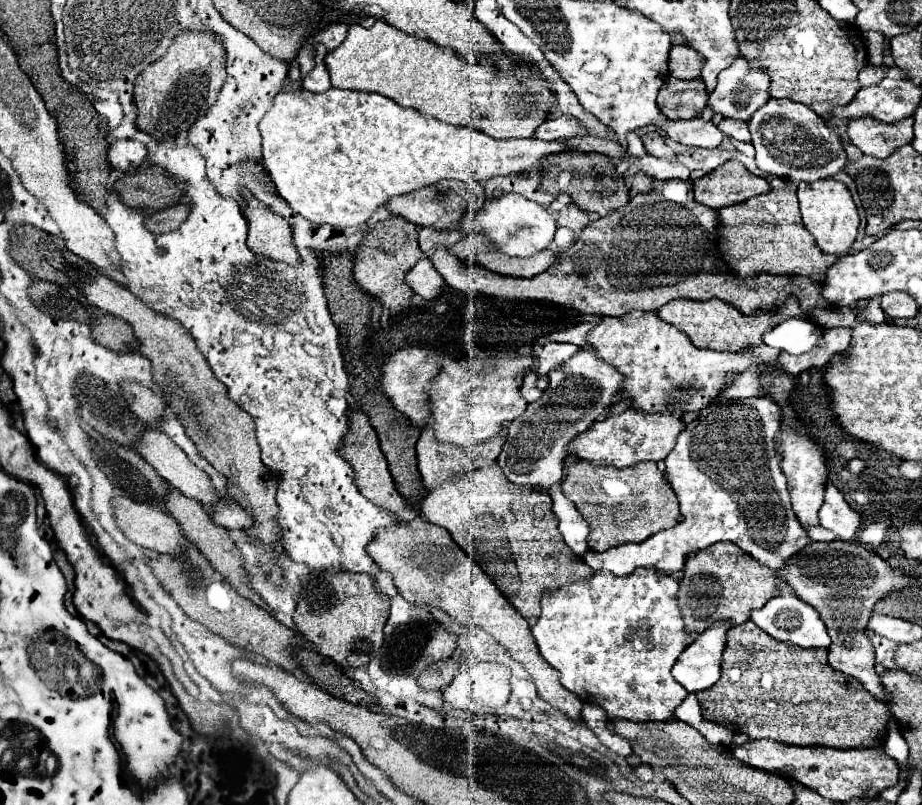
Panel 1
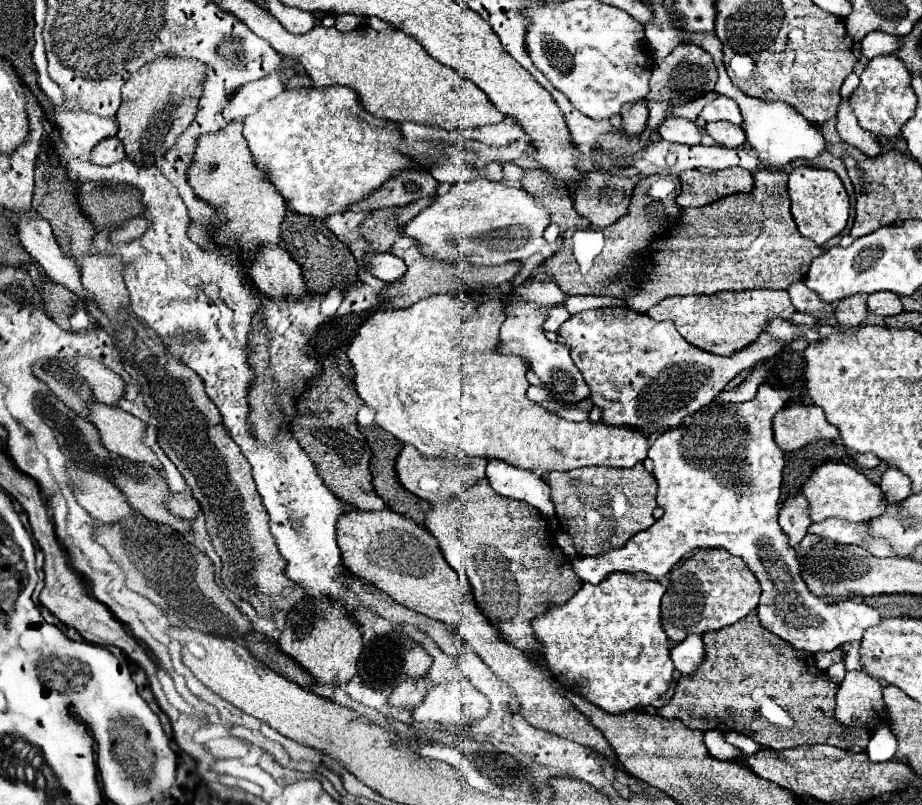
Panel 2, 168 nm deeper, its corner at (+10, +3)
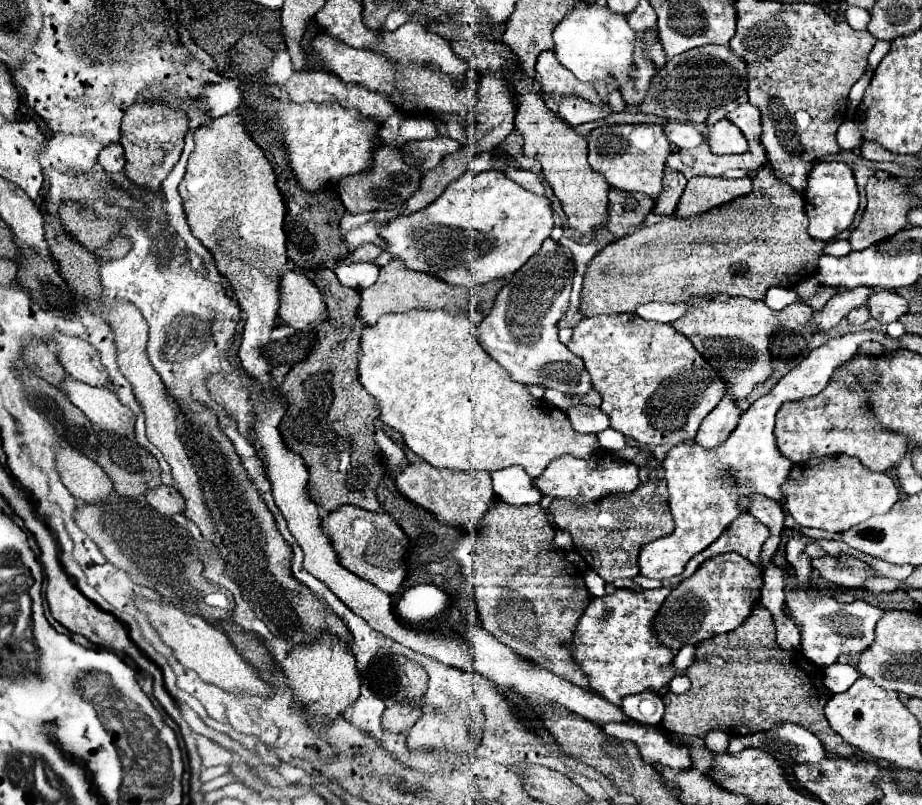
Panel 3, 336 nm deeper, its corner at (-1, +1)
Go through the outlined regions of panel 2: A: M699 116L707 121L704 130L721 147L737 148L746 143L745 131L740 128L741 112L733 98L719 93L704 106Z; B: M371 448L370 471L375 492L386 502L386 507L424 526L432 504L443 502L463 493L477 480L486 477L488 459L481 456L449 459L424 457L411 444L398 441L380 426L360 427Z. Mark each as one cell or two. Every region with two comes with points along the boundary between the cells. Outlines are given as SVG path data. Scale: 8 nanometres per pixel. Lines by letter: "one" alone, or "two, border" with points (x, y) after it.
A: two, border (707, 122), (726, 120), (739, 125)
B: two, border (404, 443), (395, 460), (397, 478), (409, 491), (426, 499), (431, 504)

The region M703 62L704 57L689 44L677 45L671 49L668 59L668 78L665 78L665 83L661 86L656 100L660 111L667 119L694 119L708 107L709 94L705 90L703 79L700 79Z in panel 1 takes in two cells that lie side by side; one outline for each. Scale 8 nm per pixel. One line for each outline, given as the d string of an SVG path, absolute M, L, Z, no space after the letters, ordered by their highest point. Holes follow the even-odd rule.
M688 45L674 46L668 59L668 76L682 81L692 81L701 77L704 57Z
M668 76L657 97L657 105L670 120L688 120L700 116L708 107L709 94L703 79L682 81Z

